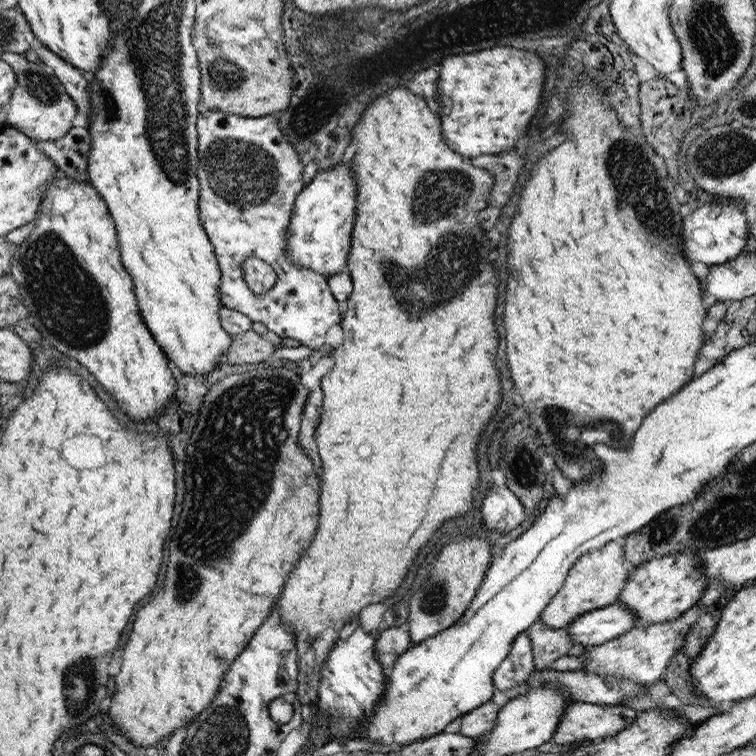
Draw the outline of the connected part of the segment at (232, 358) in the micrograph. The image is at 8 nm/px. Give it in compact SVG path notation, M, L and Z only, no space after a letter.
M252 329L242 335L232 335L232 345L226 352L226 363L255 367L275 361L275 345L264 340Z

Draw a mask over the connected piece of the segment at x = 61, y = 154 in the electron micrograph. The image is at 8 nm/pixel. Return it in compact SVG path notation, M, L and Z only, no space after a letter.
M72 127L64 137L55 141L32 139L57 166L57 170L80 182L88 182L87 162L90 151L87 127Z

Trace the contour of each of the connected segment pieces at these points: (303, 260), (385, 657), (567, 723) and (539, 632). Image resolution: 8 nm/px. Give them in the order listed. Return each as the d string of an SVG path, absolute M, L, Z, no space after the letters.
M340 162L331 170L320 171L311 184L304 186L294 203L286 233L288 262L304 266L326 279L328 274L332 276L347 268L356 216L356 184L351 172L351 163L348 164Z
M389 627L377 638L375 658L382 669L389 671L412 644L407 627Z
M574 702L562 712L558 727L554 731L551 742L564 746L574 747L576 744L598 742L610 738L632 725L638 713L635 710L622 706L608 706L589 704L588 702Z
M540 618L525 631L530 637L535 669L538 671L548 670L548 664L581 650L581 647L576 648L576 644L569 640L566 629L548 627Z

